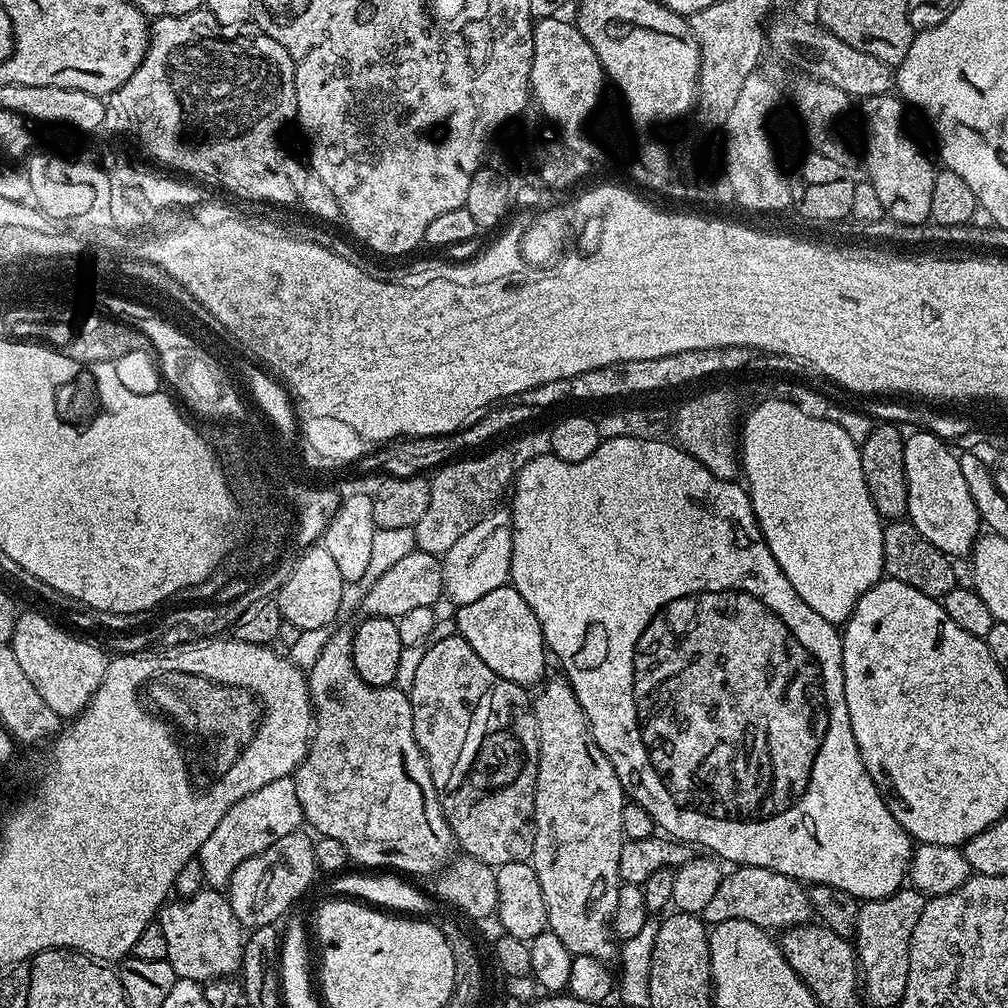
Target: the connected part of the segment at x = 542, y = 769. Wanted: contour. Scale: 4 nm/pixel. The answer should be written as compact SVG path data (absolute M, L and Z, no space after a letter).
M563 675L545 679L539 685L540 693L532 700L536 729L540 739L540 761L536 779L534 806L534 835L532 837L532 869L538 874L542 898L548 915L547 931L558 935L566 948L575 956L596 957L613 961L618 944L612 930L614 906L620 893L620 859L625 842L622 830L622 810L626 803L624 787L606 754L592 737L586 714L572 689L572 683Z

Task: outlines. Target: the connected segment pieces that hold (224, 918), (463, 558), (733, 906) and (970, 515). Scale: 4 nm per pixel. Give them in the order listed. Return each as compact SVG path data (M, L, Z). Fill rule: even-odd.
M205 888L194 896L167 901L158 913L158 923L162 926L162 934L166 934L168 961L170 966L174 966L179 979L207 982L220 977L232 978L241 971L244 962L246 929L238 922L237 915L234 914L227 895L219 889Z
M493 510L470 530L467 530L454 546L442 556L444 565L444 596L453 600L453 605L459 606L478 602L478 598L490 594L490 590L498 590L509 583L512 571L510 570L510 558L512 557L512 513L511 511Z
M736 866L732 873L721 875L718 890L704 907L703 919L709 925L739 922L753 924L765 930L785 930L807 924L813 919L812 903L808 897L808 888L801 881L781 872L775 872L762 866Z
M925 430L913 431L904 441L904 469L906 470L906 486L908 487L907 519L938 550L942 550L949 558L967 557L971 553L982 532L982 521L978 514L978 506L974 506L974 498L970 498L970 489L966 487L966 478L962 478L962 466L957 453L951 452L945 441Z

